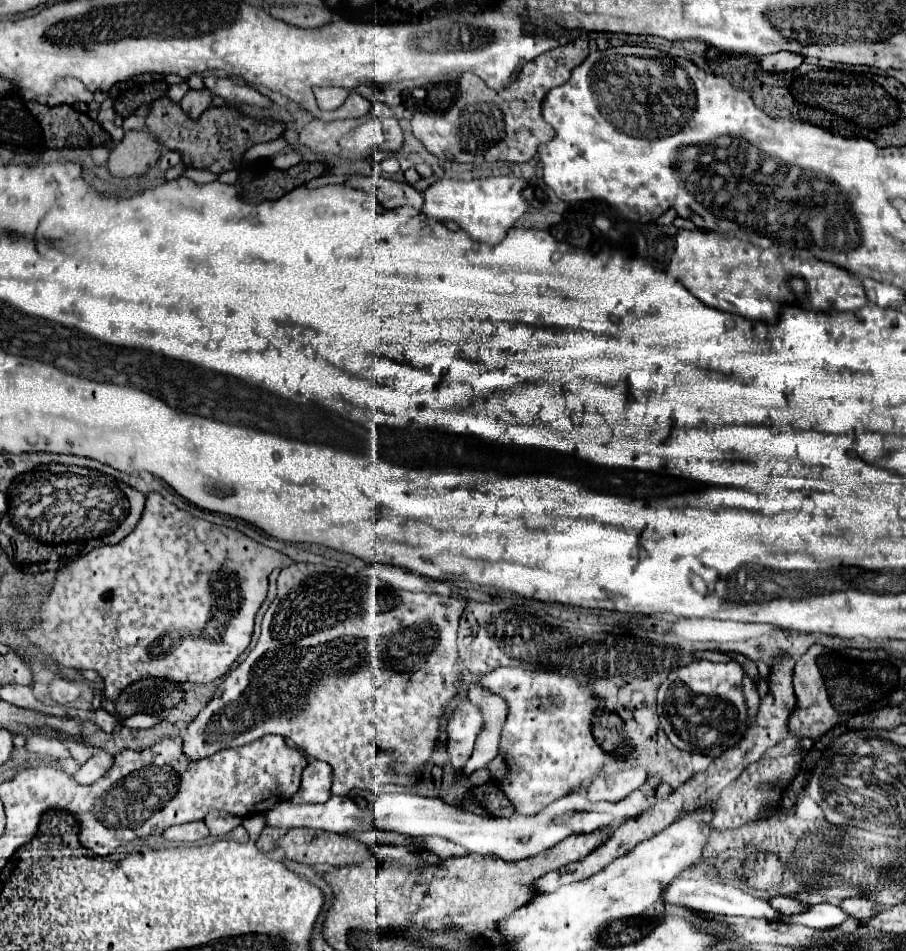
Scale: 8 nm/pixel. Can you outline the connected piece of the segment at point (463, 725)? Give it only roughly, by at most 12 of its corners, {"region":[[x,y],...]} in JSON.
{"region":[[468,699],[446,717],[446,751],[464,769],[484,729]]}

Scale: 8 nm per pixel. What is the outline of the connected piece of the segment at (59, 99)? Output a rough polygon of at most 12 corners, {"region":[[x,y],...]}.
{"region":[[72,77],[58,81],[48,105],[90,103],[92,93]]}

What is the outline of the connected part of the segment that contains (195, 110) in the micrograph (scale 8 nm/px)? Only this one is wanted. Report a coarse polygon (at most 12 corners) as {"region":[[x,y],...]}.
{"region":[[188,91],[180,101],[190,119],[210,107],[210,91]]}

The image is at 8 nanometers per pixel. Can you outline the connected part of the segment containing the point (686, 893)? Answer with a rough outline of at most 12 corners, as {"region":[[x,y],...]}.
{"region":[[678,879],[666,893],[676,903],[728,917],[782,923],[766,901],[714,879]]}

